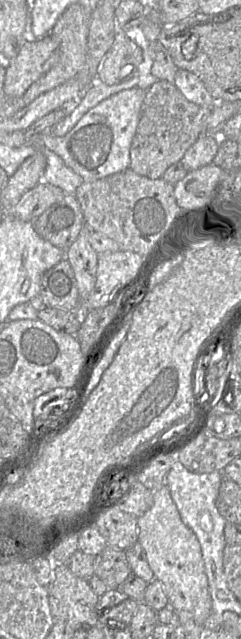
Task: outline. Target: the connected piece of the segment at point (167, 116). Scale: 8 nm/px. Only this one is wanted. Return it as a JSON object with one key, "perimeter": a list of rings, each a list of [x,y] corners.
{"perimeter":[[[164,80],[154,83],[146,90],[142,104],[138,128],[130,148],[130,169],[141,176],[151,179],[162,178],[170,166],[183,159],[187,150],[200,137],[207,136],[207,121],[211,117],[213,110],[214,107],[202,107],[188,101],[173,83]]]}

